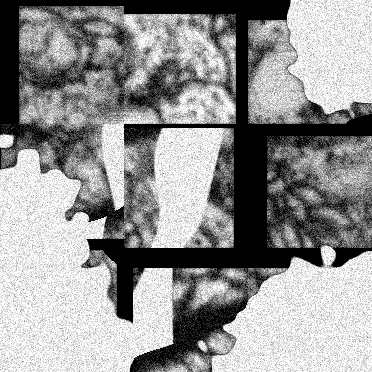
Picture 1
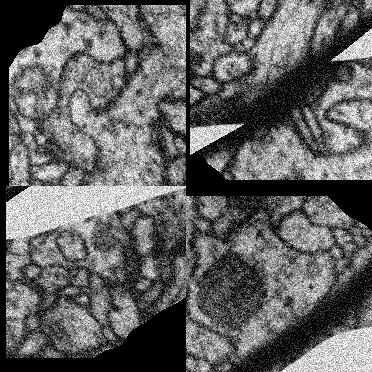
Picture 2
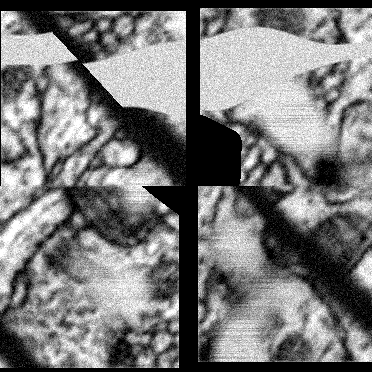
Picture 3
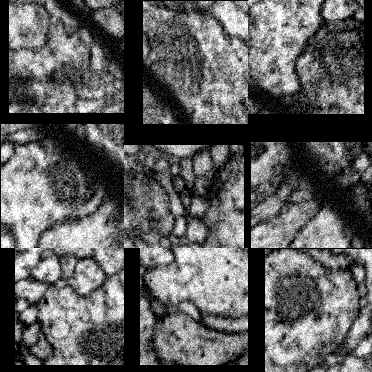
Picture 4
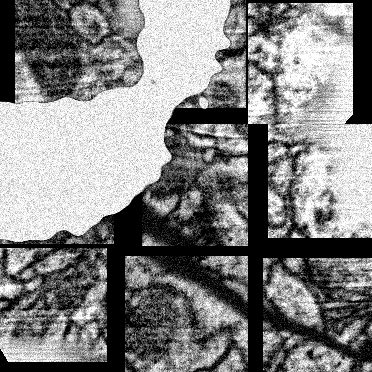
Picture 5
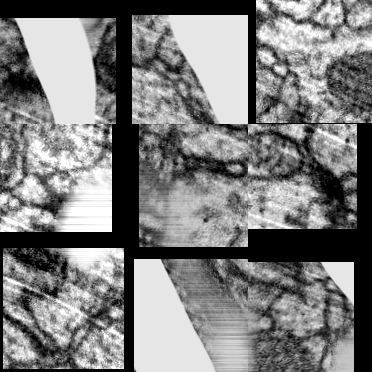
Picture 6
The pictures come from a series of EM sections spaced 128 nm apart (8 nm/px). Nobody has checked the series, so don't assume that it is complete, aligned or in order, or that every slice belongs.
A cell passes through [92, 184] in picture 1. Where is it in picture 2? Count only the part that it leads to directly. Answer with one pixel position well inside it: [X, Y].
[199, 343]

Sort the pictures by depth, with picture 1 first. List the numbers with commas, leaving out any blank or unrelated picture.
1, 2, 3, 4, 5, 6

